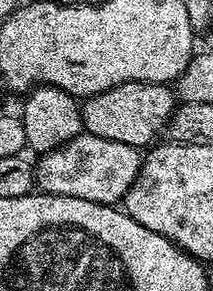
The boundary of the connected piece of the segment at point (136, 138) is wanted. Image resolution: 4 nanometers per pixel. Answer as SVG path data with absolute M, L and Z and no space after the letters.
M126 82L117 84L105 92L97 92L92 98L81 102L83 111L83 129L86 133L101 137L104 140L115 140L118 143L147 148L156 141L158 134L164 133L167 121L171 118L177 105L177 95L170 85L162 82Z

